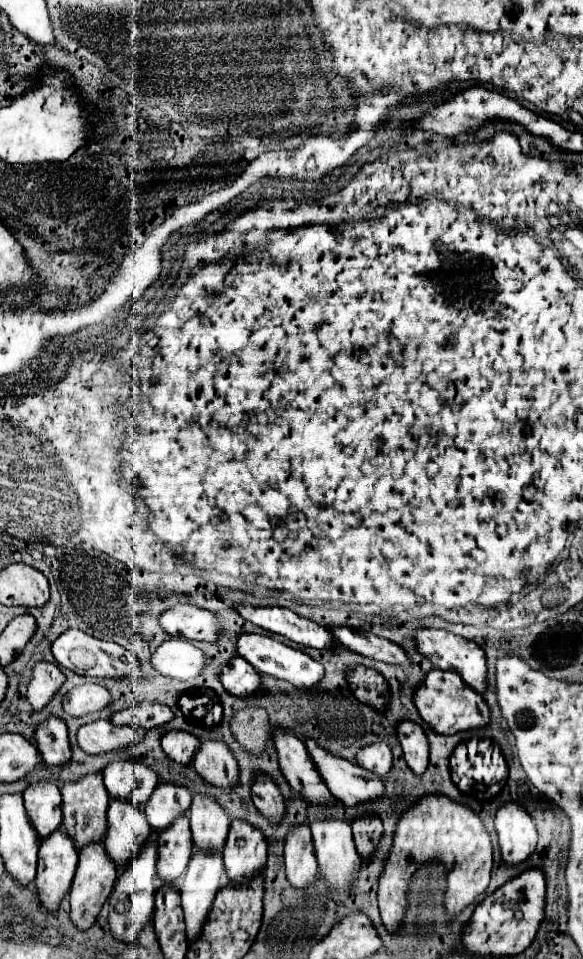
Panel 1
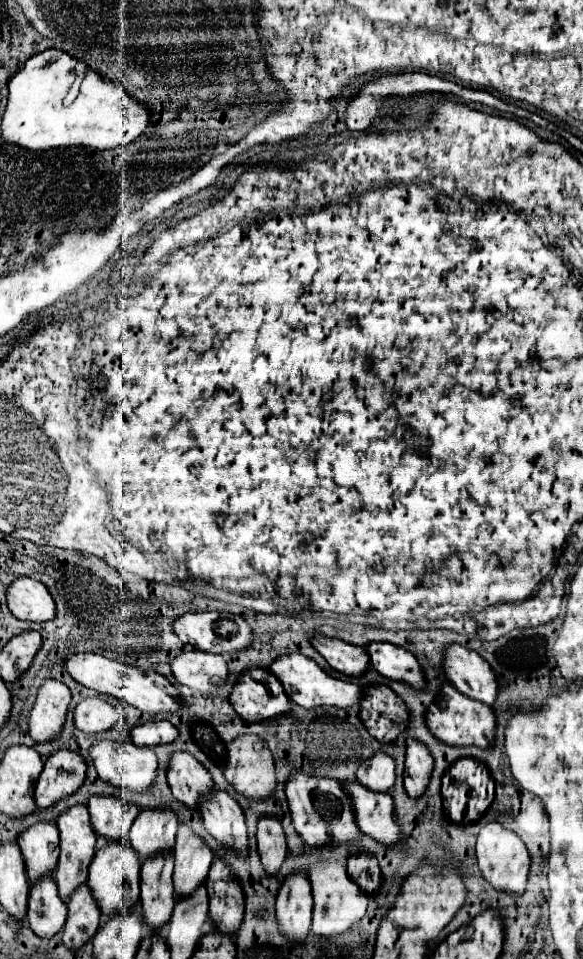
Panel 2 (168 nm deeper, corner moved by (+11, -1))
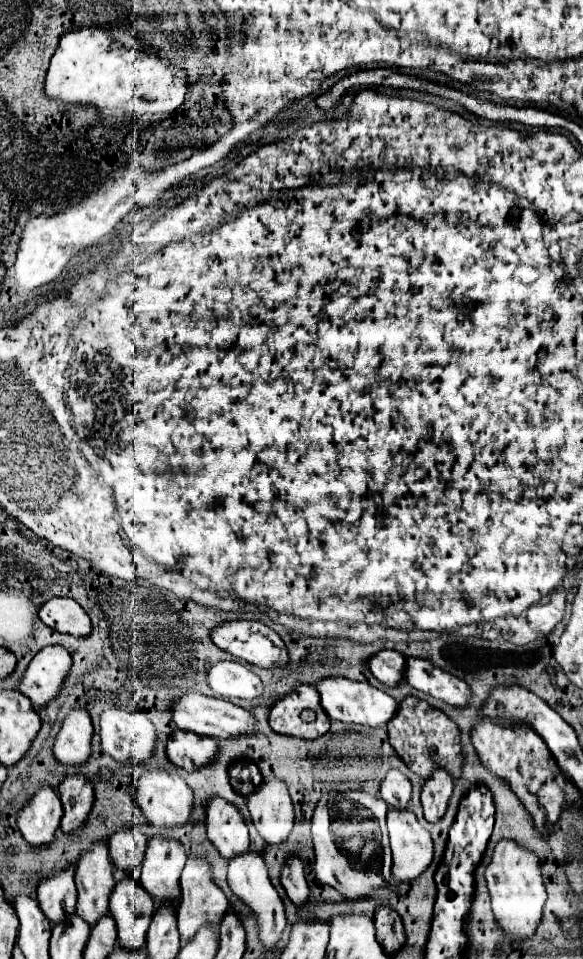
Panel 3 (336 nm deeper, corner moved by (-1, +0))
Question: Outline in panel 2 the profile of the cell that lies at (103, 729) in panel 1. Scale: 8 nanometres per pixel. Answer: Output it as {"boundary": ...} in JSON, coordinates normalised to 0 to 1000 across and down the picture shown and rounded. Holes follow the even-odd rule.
{"boundary":[[[170,773],[156,779],[156,791],[170,806],[170,810],[194,821],[221,821],[228,827],[249,827],[262,819],[269,810],[269,789],[262,781],[238,781],[228,775],[194,775],[194,773]]]}

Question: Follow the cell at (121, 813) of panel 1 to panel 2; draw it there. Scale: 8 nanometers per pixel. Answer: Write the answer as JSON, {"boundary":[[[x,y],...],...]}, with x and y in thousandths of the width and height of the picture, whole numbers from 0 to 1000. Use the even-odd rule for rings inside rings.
{"boundary":[[[218,875],[187,877],[180,885],[166,887],[166,892],[153,904],[149,923],[156,925],[156,931],[180,956],[194,954],[197,950],[225,950],[225,946],[235,946],[235,942],[238,942],[238,908],[242,908],[238,892],[232,892],[232,887]]]}

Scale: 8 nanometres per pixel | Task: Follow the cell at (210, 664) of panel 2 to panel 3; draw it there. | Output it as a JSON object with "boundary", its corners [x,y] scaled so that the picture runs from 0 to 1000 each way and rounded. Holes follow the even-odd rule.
{"boundary":[[[376,688],[358,692],[355,713],[379,728],[434,730],[451,722],[444,705],[407,688]]]}

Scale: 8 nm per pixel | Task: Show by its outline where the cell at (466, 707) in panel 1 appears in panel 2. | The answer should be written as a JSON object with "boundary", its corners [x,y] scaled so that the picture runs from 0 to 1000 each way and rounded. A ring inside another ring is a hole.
{"boundary":[[[760,712],[760,721],[763,729],[746,731],[732,741],[732,756],[739,764],[767,777],[791,777],[791,779],[815,777],[842,781],[849,777],[849,760],[852,760],[852,748],[846,737],[801,729],[798,725],[787,725],[787,721],[774,716],[774,712]]]}

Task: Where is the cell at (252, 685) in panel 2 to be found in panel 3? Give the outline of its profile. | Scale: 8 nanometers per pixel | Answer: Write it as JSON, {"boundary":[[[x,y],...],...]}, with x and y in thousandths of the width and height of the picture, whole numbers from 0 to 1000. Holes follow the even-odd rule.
{"boundary":[[[513,713],[499,719],[499,724],[489,724],[479,728],[465,740],[461,740],[461,757],[479,765],[513,767],[513,770],[544,770],[554,767],[564,761],[564,749],[547,740],[547,722],[533,713]],[[520,740],[540,740],[544,749],[540,753],[520,753],[516,742]]]}

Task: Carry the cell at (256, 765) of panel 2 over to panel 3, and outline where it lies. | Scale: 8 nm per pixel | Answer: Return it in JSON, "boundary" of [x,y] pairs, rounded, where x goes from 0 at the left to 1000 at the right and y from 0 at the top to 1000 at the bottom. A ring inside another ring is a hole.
{"boundary":[[[451,809],[448,818],[424,830],[424,840],[441,868],[461,880],[485,878],[503,865],[503,836],[485,813]]]}

